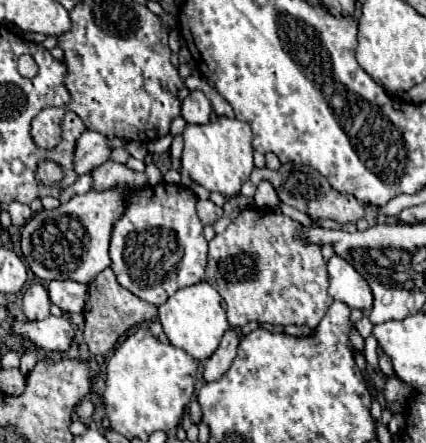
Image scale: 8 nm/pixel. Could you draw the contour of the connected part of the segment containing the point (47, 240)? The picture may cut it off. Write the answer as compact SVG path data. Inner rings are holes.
M135 184L129 188L109 188L103 192L89 190L87 194L73 196L69 202L55 210L41 210L21 230L21 252L33 274L45 282L75 280L89 284L99 272L111 266L109 242L115 222L125 214L127 194L141 190Z

